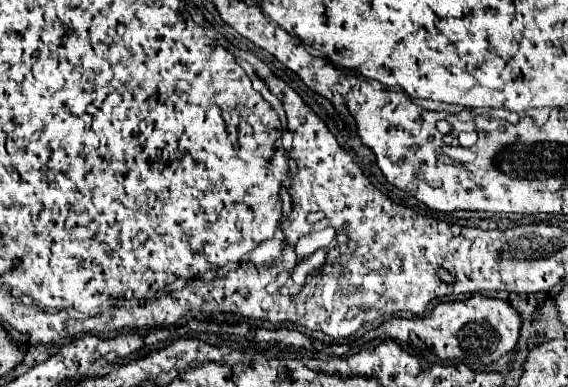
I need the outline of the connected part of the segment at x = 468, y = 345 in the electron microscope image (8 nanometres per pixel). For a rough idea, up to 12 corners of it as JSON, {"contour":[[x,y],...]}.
{"contour":[[475,294],[411,330],[441,360],[481,368],[511,352],[521,314]]}

